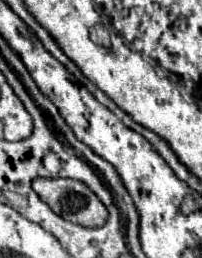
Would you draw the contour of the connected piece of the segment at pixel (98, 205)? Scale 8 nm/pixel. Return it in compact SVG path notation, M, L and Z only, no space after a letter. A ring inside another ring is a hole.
M42 179L32 181L36 195L66 221L82 227L102 227L108 219L108 211L102 201L76 179Z

